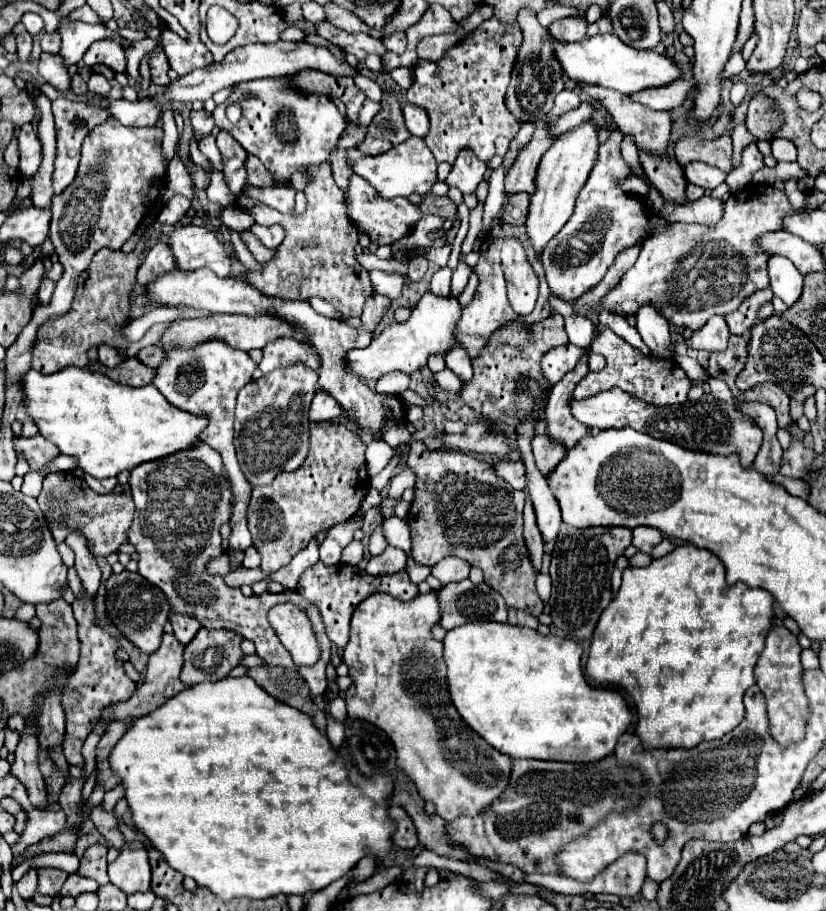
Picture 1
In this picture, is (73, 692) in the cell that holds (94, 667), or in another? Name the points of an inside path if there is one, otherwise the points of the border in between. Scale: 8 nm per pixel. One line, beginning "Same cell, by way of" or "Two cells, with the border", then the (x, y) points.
Same cell, by way of (81, 677)

